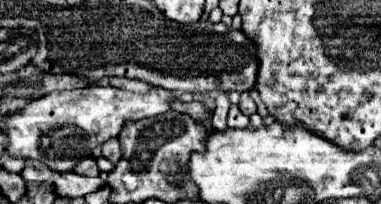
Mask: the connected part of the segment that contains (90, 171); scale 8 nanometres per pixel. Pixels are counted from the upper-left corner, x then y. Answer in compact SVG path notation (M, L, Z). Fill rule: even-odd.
M86 157L86 161L82 161L82 165L74 167L74 173L78 175L86 175L86 177L98 177L98 167L96 167L96 161L92 157Z

